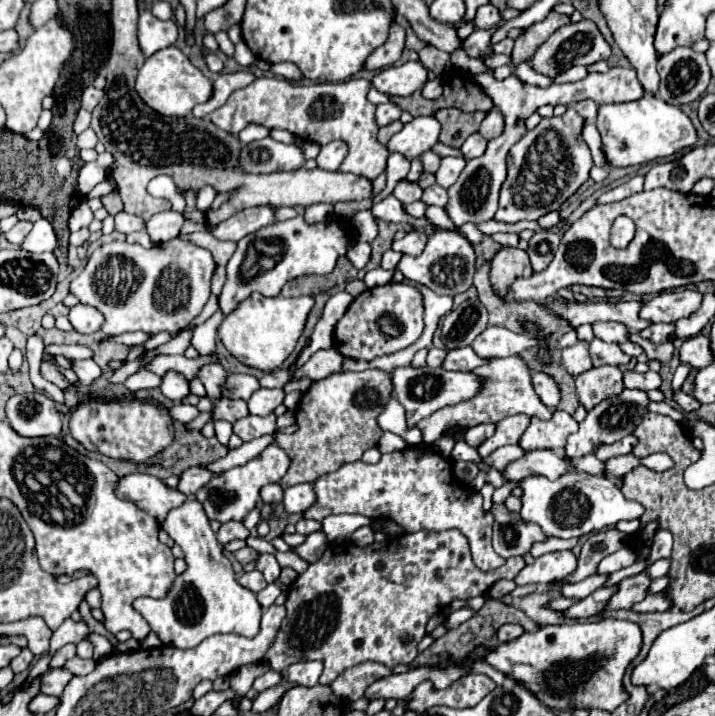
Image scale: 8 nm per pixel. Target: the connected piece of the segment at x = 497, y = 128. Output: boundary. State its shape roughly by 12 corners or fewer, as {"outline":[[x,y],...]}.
{"outline":[[494,107],[480,125],[484,139],[504,131],[504,117]]}

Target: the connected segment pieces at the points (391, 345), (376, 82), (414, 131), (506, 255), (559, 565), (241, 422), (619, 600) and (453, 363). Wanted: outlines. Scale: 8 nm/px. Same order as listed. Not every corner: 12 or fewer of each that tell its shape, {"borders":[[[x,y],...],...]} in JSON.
{"borders":[[[406,281],[366,289],[334,329],[348,359],[406,349],[424,329]],[[420,61],[376,73],[372,85],[390,97],[408,97],[428,81]],[[416,117],[392,135],[388,151],[414,159],[438,141],[436,117]],[[500,249],[490,263],[490,283],[500,299],[518,277],[530,277],[528,255]],[[572,551],[538,557],[516,575],[516,585],[546,585],[576,571]],[[246,415],[232,425],[242,441],[276,431],[276,415]],[[646,571],[626,577],[608,609],[630,609],[648,595]],[[472,347],[448,351],[442,367],[474,371],[490,359],[480,359]]]}

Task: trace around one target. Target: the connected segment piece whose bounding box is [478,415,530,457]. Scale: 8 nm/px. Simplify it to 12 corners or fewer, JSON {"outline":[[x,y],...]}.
{"outline":[[512,415],[496,423],[494,435],[480,443],[488,457],[502,445],[518,443],[528,415]]}

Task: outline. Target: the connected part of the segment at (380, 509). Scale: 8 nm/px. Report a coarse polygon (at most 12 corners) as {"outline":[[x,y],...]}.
{"outline":[[406,447],[316,479],[306,519],[358,513],[406,533],[458,529],[504,565],[492,513],[452,461]]}

